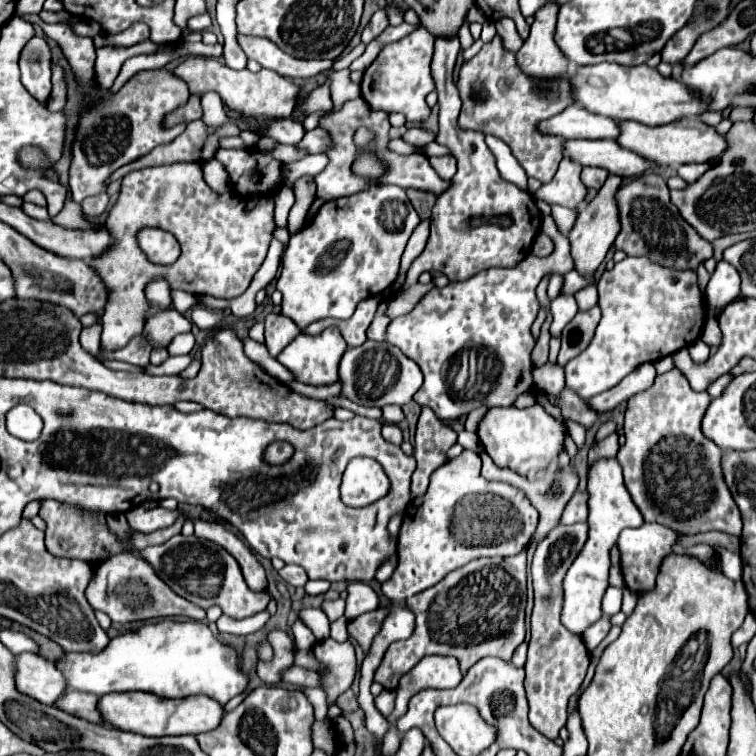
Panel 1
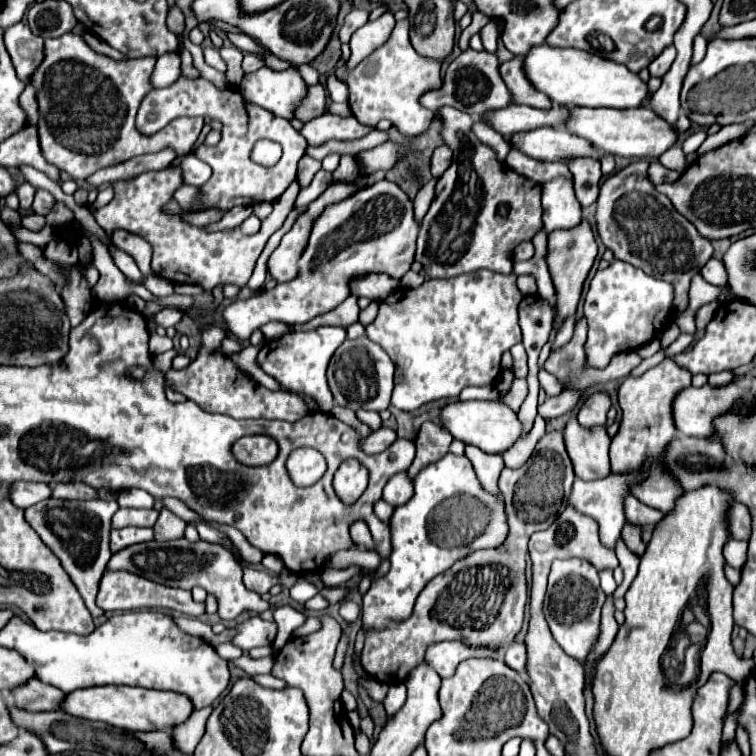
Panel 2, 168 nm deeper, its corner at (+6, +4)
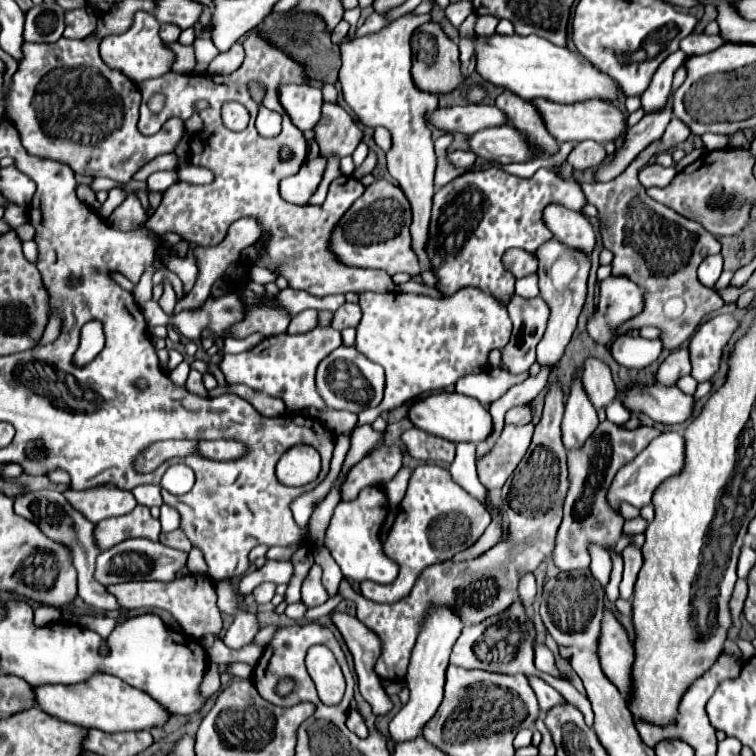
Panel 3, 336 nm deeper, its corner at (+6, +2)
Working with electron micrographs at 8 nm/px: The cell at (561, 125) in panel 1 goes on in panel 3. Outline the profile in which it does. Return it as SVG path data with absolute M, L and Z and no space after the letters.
M456 105L430 111L426 121L444 133L472 135L494 125L506 125L506 115L494 105Z

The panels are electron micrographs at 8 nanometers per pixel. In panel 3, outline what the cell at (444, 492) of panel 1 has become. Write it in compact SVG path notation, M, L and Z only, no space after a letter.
M434 463L418 465L410 477L408 493L400 503L400 513L384 543L386 555L390 555L390 559L394 559L400 565L400 573L396 581L390 585L362 581L362 595L376 603L396 603L404 599L424 567L448 561L458 551L476 543L476 539L484 533L488 523L488 511L482 507L478 499L474 499L458 483L454 483L448 469Z

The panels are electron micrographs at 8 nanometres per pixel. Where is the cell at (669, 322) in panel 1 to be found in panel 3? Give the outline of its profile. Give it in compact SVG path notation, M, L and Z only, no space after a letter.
M626 277L600 281L598 309L588 321L588 333L598 343L614 341L614 327L642 311L642 291Z

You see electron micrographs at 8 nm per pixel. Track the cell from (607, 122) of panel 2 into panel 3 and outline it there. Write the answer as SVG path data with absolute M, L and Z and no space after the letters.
M532 99L530 103L534 103L534 107L538 107L538 113L542 115L546 129L550 131L550 135L554 135L554 139L558 143L592 139L592 141L604 145L608 141L616 141L626 131L624 115L616 107L612 107L600 99L590 99L590 103L552 103L548 99Z

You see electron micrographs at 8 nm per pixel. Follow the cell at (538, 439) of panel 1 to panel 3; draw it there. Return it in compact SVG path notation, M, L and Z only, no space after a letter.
M442 391L442 393L432 393L428 397L422 397L418 401L414 401L408 409L408 419L412 421L414 427L436 435L436 437L444 437L452 443L460 443L460 441L482 441L492 433L492 417L488 413L488 409L466 395L460 395L456 391Z

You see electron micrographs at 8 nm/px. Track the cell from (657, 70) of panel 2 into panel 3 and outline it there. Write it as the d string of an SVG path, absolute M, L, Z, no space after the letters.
M676 51L676 53L668 55L662 61L662 65L658 67L658 71L652 77L650 87L642 95L642 109L644 109L644 113L648 113L648 111L662 111L662 107L666 107L666 103L670 99L672 75L684 61L686 61L686 55L682 51Z

